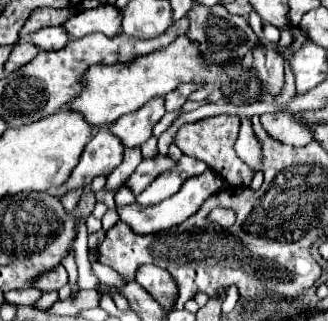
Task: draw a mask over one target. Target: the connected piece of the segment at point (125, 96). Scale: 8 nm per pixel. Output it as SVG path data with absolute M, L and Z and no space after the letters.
M180 35L166 49L138 57L126 65L120 65L120 63L94 65L86 71L84 77L86 77L84 81L88 83L86 89L68 107L82 113L86 121L92 123L94 127L108 125L124 113L138 111L150 99L164 97L182 83L220 85L222 97L232 101L234 105L252 103L254 99L262 97L262 91L258 91L258 79L254 79L252 67L246 67L242 61L230 61L226 65L206 65L204 55L198 51L198 43L190 41L186 35Z

